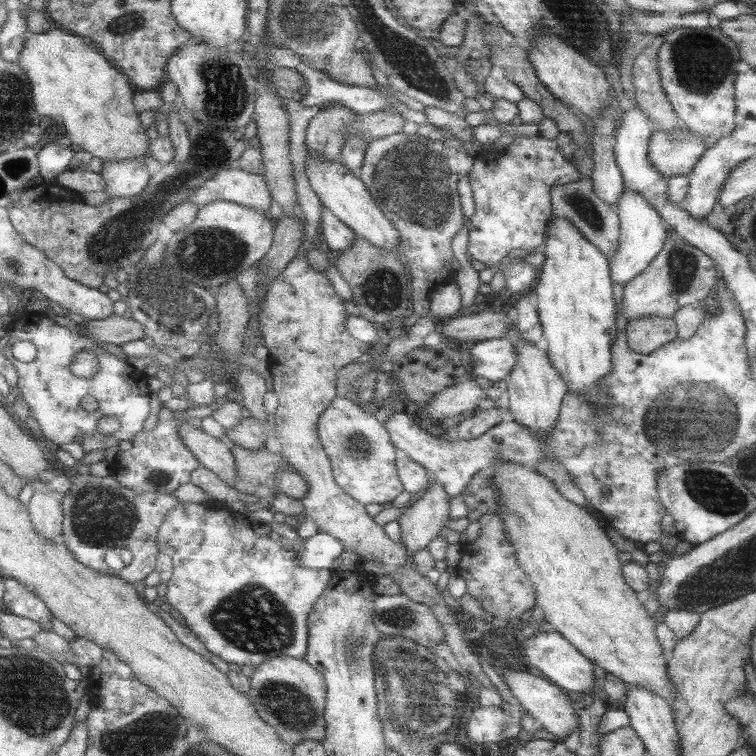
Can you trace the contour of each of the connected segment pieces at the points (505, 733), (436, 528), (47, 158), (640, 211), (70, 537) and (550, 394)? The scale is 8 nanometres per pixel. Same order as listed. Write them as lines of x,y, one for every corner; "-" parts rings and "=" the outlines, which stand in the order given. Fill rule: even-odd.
517,700
505,702
503,706
481,706
481,708
473,710
473,714
471,714
469,722
467,722
467,728
465,728
467,730
467,736
469,736
471,742
483,744
483,746
485,744
491,744
491,742
501,744
505,738
515,738
521,732
519,722
521,722
523,712
525,710
521,708
521,704
=
433,478
431,486
425,490
423,498
417,500
405,514
399,518
403,528
403,544
409,554
417,554
429,548
441,530
451,522
451,496
447,490
=
47,144
41,152
39,152
39,166
41,166
41,178
45,178
47,182
57,182
57,178
61,174
65,174
67,170
71,170
71,160
75,156
73,146
63,146
63,144
=
623,190
615,208
619,216
619,240
617,240
617,252
607,260
609,260
611,280
615,284
627,284
635,276
639,276
649,266
649,262
661,252
665,240
669,238
669,232
665,220
659,216
655,206
649,204
635,190
627,190
627,192
=
75,474
71,476
71,482
73,482
73,488
71,492
67,492
61,502
63,502
63,508
65,508
65,528
63,528
63,544
75,554
75,558
79,558
85,566
91,566
103,574
113,574
113,576
121,576
125,582
141,582
145,580
153,570
157,570
159,566
159,554
161,554
161,548
159,548
159,530
161,526
167,522
167,516
179,508
179,500
175,498
175,494
159,494
159,492
145,492
145,494
137,494
133,490
127,490
119,484
119,480
109,474
107,478
101,478
101,476
83,476
83,474
-
111,548
127,548
131,554
133,554
133,562
129,566
125,566
123,570
111,570
107,568
105,564
105,554
111,550
=
515,326
509,328
515,338
517,338
517,352
519,352
519,362
515,362
515,370
511,370
509,378
505,380
505,388
507,388
507,400
503,402
507,412
511,414
513,422
525,426
535,438
543,440
551,426
557,420
559,408
561,408
561,400
567,394
567,386
563,384
563,380
559,378
557,370
551,366
551,362
547,360
547,352
539,350
533,342
527,342
519,336
519,330

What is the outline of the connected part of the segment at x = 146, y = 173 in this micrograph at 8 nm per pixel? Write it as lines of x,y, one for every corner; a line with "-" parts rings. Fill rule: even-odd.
145,160
105,162
101,176
107,180
107,190
103,192
111,200
141,196
151,184
153,172
155,172
155,166
147,166

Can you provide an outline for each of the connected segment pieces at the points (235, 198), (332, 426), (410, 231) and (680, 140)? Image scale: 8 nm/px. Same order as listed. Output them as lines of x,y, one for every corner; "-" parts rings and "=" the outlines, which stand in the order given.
231,166
221,170
213,180
207,180
205,186
201,186
189,198
189,202
197,204
199,208
211,202
235,202
267,214
275,198
265,176
=
337,398
319,420
319,436
327,454
331,456
335,480
363,506
383,506
405,492
405,484
399,476
399,466
395,460
397,446
391,440
391,432
387,432
385,424
375,418
371,408
355,404
355,400
=
401,132
369,144
361,178
387,218
399,228
399,234
403,236
401,262
411,270
413,278
413,314
405,320
405,326
415,326
419,322
417,318
429,316
433,294
455,280
457,268
451,264
451,260
455,260
451,244
463,226
457,182
471,174
475,162
477,158
467,152
445,146
443,138
429,140
419,134
407,136
=
681,126
681,130
675,132
653,132
649,138
647,160
663,178
687,176
705,150
703,138

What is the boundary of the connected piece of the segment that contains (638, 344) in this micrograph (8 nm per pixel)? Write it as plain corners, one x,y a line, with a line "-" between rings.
637,318
627,320
625,326
625,338
629,344
629,350
635,354
651,354
653,350
659,350
667,342
677,340
677,326
673,318

